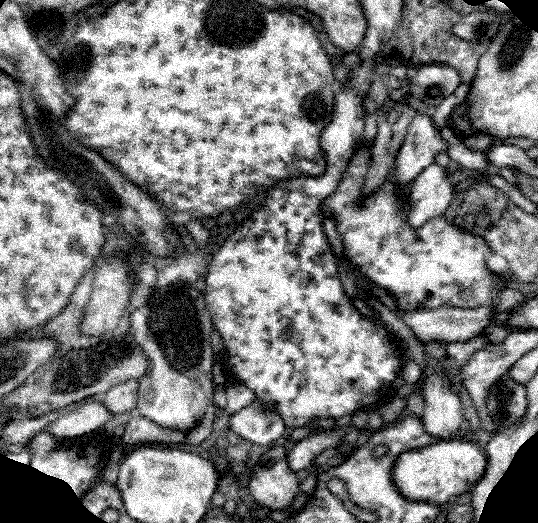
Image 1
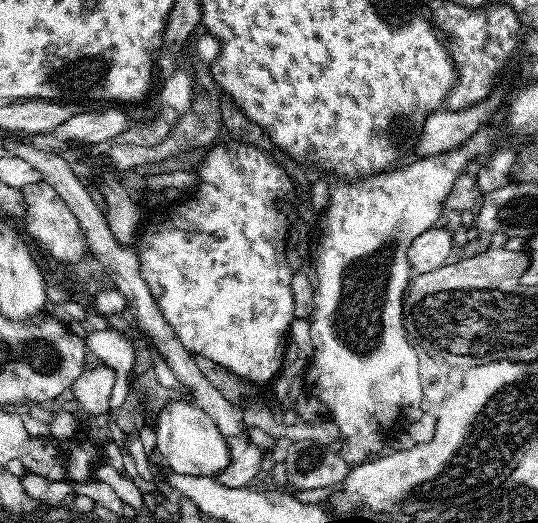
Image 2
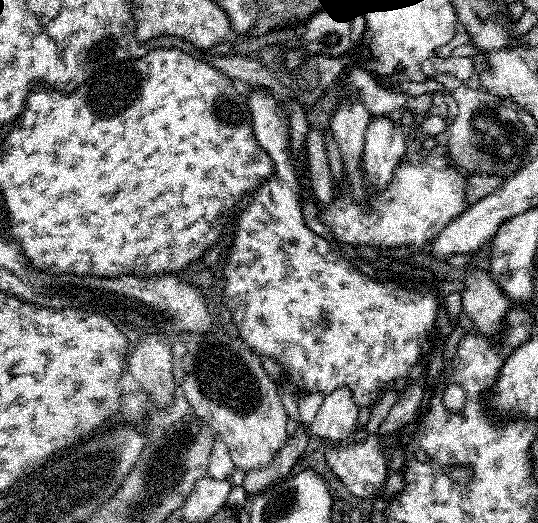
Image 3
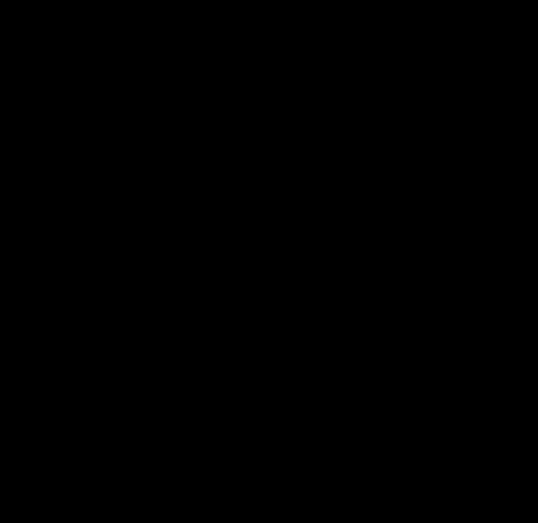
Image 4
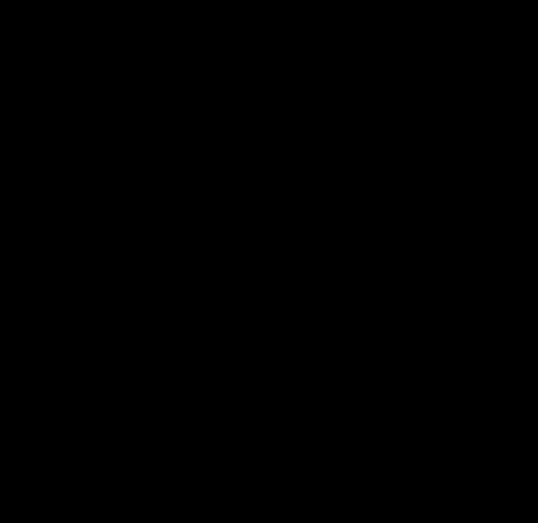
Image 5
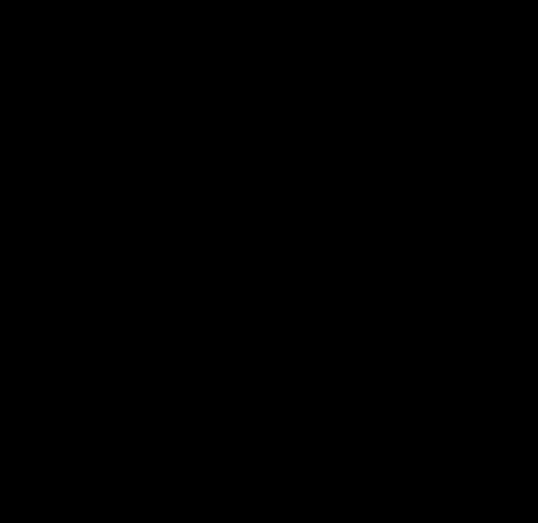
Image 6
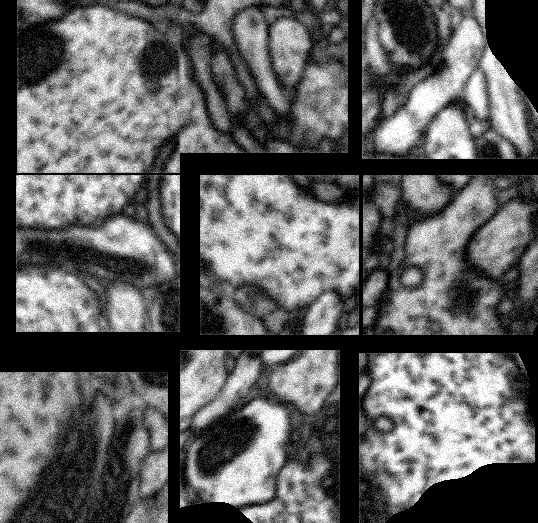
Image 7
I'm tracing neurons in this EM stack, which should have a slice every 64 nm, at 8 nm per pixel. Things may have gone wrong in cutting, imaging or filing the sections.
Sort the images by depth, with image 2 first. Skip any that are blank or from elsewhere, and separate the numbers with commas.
2, 1, 3, 7

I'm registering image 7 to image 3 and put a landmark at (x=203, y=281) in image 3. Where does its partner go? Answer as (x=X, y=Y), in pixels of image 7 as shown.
(x=145, y=222)

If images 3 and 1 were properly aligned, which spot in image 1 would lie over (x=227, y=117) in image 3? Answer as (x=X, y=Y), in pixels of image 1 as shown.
(x=307, y=111)

